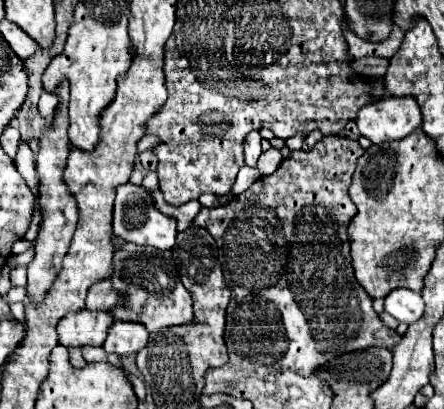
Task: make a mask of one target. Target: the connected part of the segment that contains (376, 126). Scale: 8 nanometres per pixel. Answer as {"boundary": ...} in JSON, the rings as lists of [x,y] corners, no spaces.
{"boundary":[[[389,96],[367,104],[355,118],[361,134],[373,144],[399,140],[423,124],[419,104],[411,96]]]}

